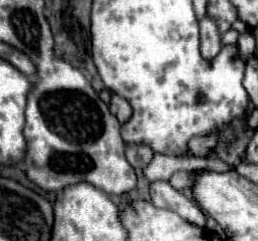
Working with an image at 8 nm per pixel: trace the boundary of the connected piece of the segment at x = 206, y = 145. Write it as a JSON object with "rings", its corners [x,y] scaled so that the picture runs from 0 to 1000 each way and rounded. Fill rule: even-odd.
{"rings":[[[822,556],[822,564],[798,564],[798,573],[783,573],[783,564],[760,564],[760,573],[744,573],[736,581],[736,631],[752,639],[752,647],[806,647],[829,614],[837,614],[837,581],[845,581],[845,564],[837,556]]]}

